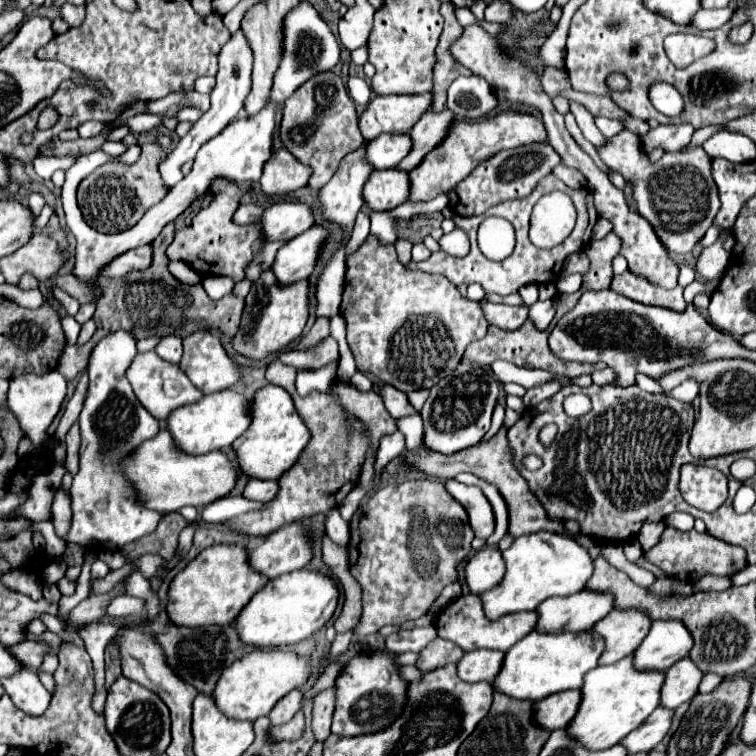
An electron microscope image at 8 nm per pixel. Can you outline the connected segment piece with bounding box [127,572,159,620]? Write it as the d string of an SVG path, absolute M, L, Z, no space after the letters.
M139 572L129 576L129 580L127 580L127 594L143 598L147 602L147 616L151 620L155 620L159 616L159 596L157 596L157 592L153 592L151 582L147 578L143 578Z

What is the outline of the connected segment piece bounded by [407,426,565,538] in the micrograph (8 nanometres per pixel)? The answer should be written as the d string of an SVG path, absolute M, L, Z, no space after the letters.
M505 426L491 440L481 442L481 444L471 446L471 448L465 448L461 452L455 452L455 454L437 454L437 452L415 454L415 452L407 452L407 460L409 460L409 464L423 470L427 476L435 476L439 480L455 478L459 472L473 472L475 476L495 484L499 488L501 496L507 500L507 506L509 506L509 534L513 538L519 538L521 534L539 532L539 530L549 530L549 532L557 532L557 534L565 532L565 522L563 520L549 520L545 508L535 498L535 494L529 490L527 480L521 478L519 470L515 468L513 450L509 448Z

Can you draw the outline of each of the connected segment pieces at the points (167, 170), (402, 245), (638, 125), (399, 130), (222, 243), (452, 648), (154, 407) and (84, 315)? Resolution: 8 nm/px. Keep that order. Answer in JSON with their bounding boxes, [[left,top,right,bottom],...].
[[159,30,253,188],[395,240,413,264],[623,116,649,136],[359,92,431,140],[167,180,259,282],[417,638,465,672],[127,352,203,420],[75,300,95,324]]

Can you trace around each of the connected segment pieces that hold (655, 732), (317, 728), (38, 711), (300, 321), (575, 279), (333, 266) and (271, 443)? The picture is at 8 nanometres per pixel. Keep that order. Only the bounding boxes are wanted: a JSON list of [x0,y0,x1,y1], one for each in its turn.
[[621,706,673,754],[313,686,335,740],[3,668,51,716],[233,268,309,360],[557,274,581,294],[317,248,345,318],[233,384,311,480]]

